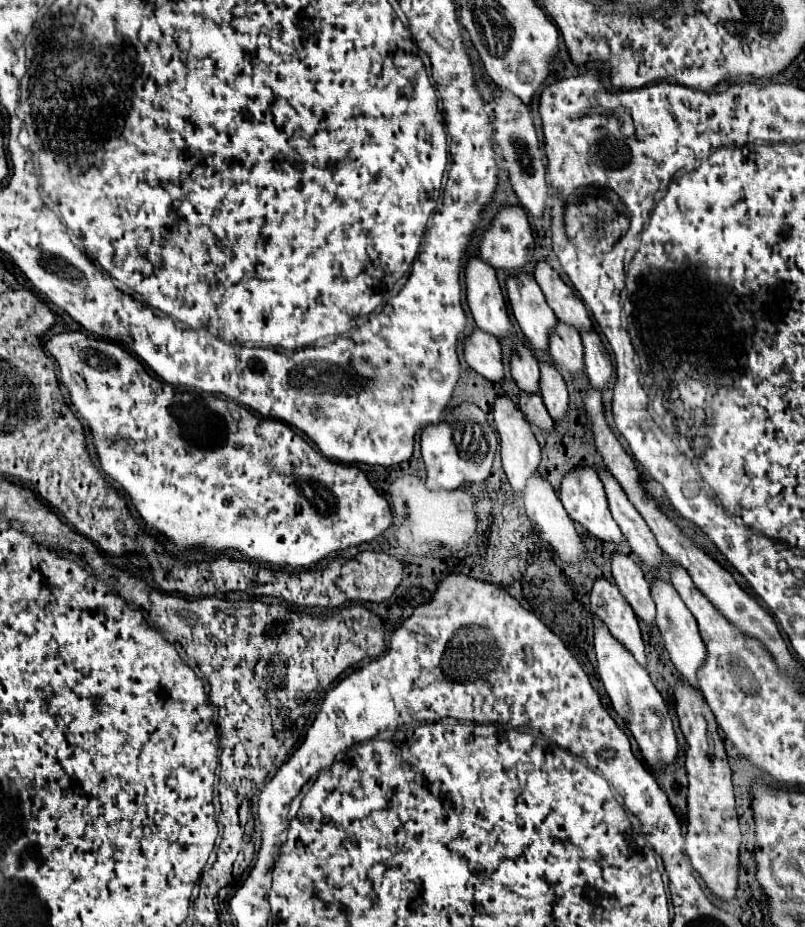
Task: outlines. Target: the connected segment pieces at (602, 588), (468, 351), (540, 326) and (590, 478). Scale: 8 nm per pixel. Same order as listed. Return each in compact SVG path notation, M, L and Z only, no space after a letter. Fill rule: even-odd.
M597 579L591 591L591 613L603 621L603 625L609 629L609 633L631 651L635 661L643 667L647 667L647 655L645 655L645 643L641 639L637 617L631 609L631 605L623 599L619 589L605 581Z
M475 329L473 335L465 339L465 349L463 349L465 361L469 363L471 369L475 369L479 375L493 383L501 383L505 379L505 365L503 365L503 353L499 341L481 331Z
M519 273L507 279L507 297L513 315L525 333L527 341L537 351L549 351L549 337L557 327L557 317L547 305L541 287L529 273Z
M583 467L575 473L569 473L563 477L561 481L561 493L559 493L559 499L565 507L565 511L569 513L569 517L577 523L581 523L593 537L605 541L605 543L613 543L613 545L625 545L627 539L623 539L623 533L619 529L619 525L615 523L615 519L611 517L611 511L609 511L609 503L607 503L607 495L605 495L605 489L603 489L603 483L601 479L597 477L595 469L591 467Z

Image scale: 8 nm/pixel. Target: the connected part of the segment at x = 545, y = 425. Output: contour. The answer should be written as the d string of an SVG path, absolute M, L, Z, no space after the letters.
M521 391L521 401L519 401L519 407L521 407L521 411L525 413L525 417L527 417L527 421L531 423L531 425L537 425L539 429L543 429L543 431L553 431L555 429L555 423L553 423L553 419L549 417L549 413L547 413L547 409L545 409L545 405L543 405L543 401L541 401L541 397L539 395L525 395L523 391Z

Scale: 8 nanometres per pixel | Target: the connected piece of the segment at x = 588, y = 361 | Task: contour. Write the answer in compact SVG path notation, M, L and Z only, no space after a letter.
M595 331L581 333L581 339L585 347L585 373L589 377L589 383L591 387L603 391L613 375L611 357Z

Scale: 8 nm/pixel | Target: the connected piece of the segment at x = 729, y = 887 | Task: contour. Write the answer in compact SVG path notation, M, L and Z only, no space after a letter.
M679 681L675 689L677 701L677 717L681 723L681 731L689 743L687 749L687 775L689 775L689 829L687 829L687 855L691 865L707 887L723 897L731 899L737 889L737 871L739 871L739 823L735 813L735 797L733 797L733 783L731 783L731 769L727 763L723 741L717 733L717 721L707 701L691 687L687 681Z

